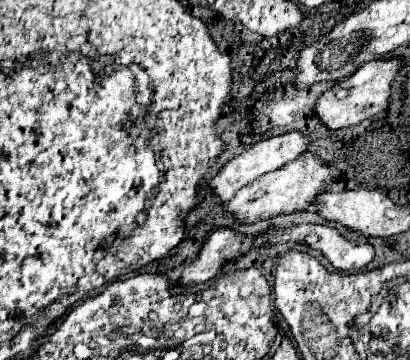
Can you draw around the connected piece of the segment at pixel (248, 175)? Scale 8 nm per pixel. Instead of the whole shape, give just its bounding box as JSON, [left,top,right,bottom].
[210,131,310,201]

